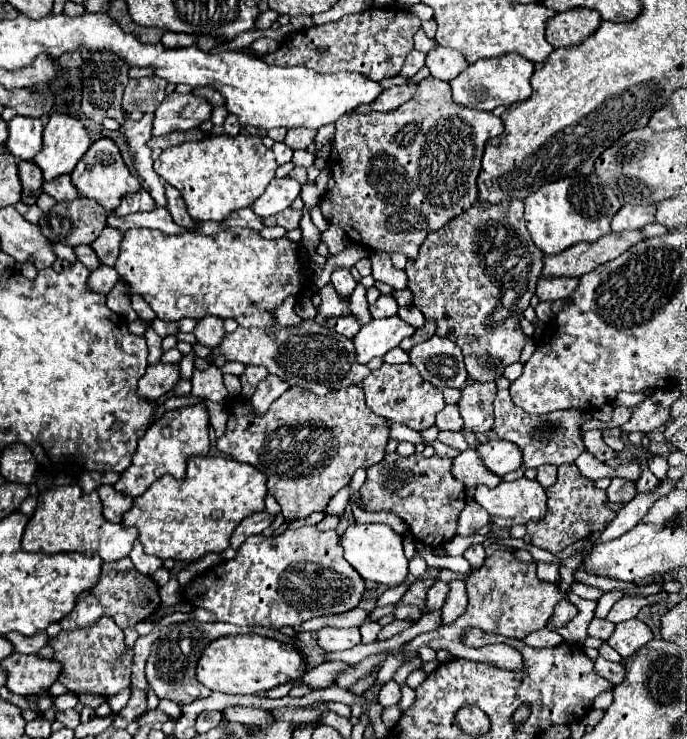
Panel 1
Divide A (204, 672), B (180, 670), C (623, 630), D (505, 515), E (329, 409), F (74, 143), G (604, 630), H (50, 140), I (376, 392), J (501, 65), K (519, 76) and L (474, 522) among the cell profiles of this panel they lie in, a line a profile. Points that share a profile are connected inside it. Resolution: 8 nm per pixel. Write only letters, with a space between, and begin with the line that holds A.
A
B
C
D
E
F H
G
I
J K
L

